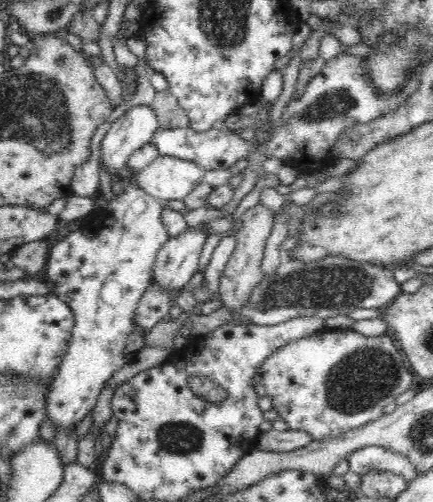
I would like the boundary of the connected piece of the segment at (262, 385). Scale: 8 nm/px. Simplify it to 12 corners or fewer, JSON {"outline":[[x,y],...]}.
{"outline":[[323,329],[267,356],[258,397],[321,441],[416,386],[389,333]]}

